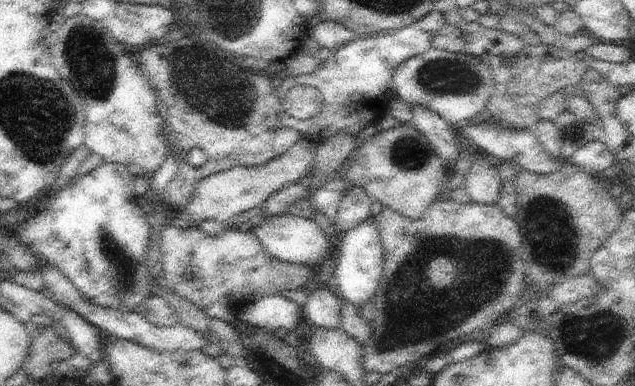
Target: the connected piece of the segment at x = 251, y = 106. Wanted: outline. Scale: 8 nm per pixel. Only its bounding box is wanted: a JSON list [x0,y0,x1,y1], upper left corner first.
[132,36,282,210]

